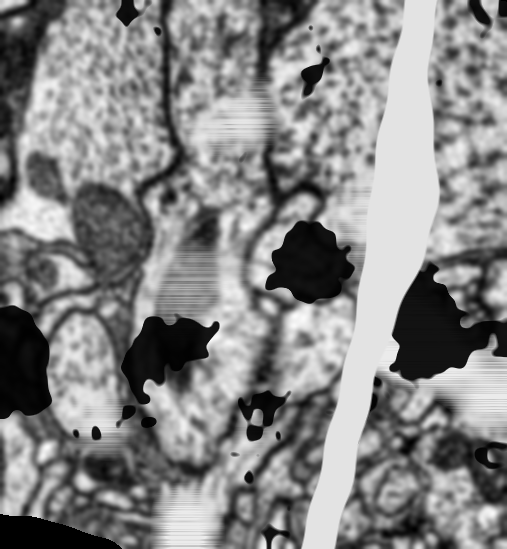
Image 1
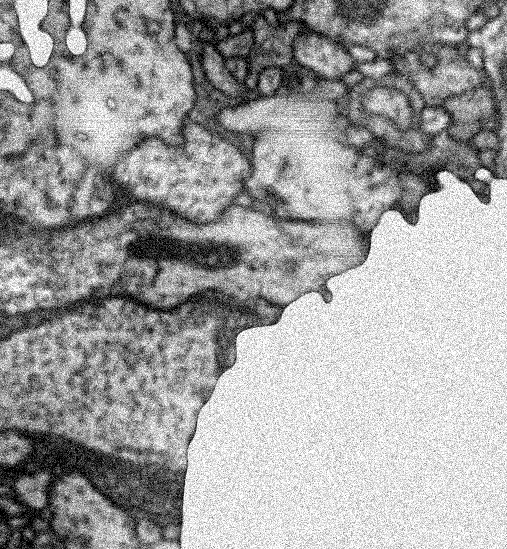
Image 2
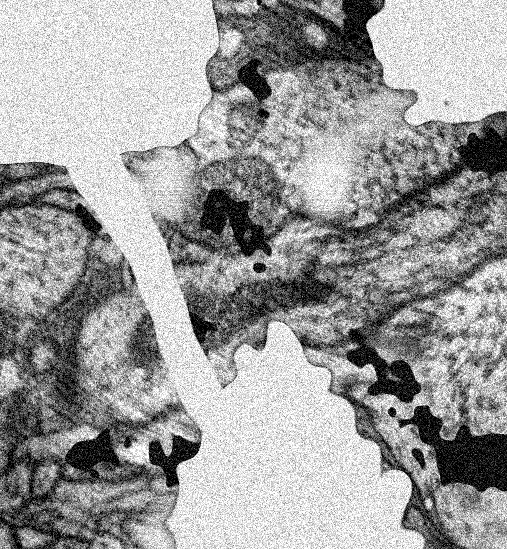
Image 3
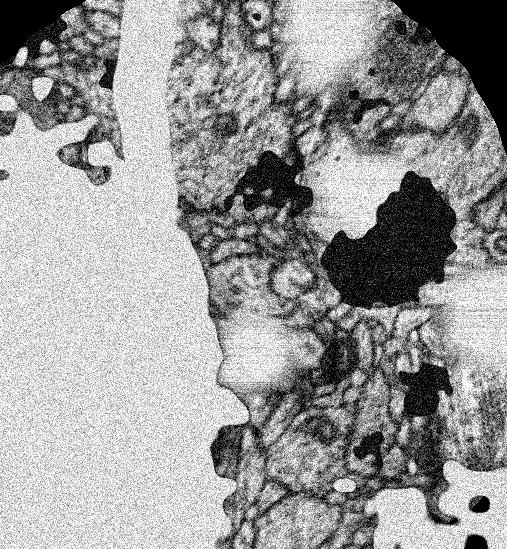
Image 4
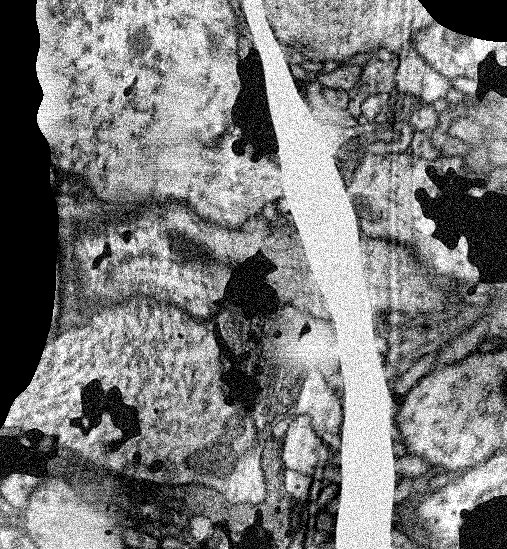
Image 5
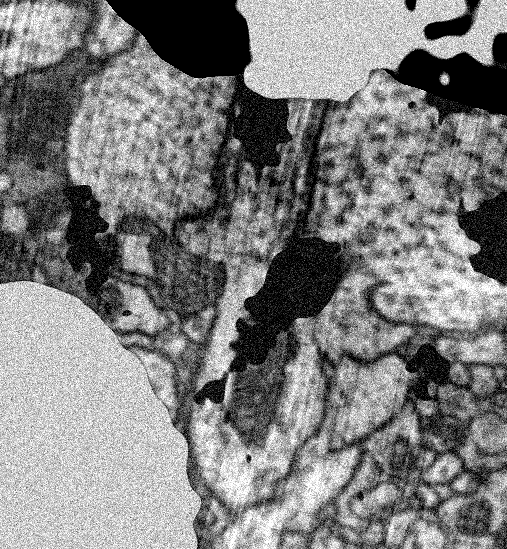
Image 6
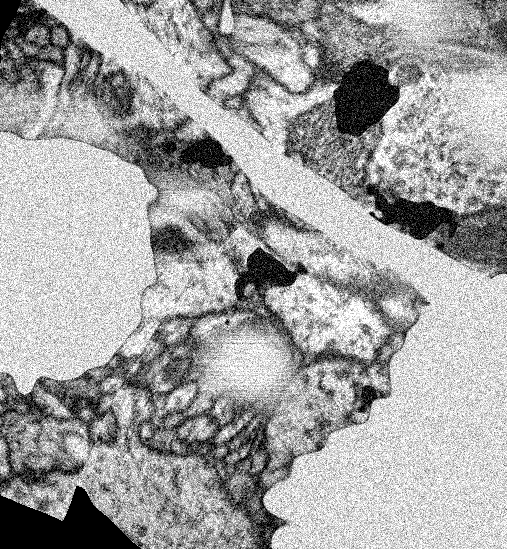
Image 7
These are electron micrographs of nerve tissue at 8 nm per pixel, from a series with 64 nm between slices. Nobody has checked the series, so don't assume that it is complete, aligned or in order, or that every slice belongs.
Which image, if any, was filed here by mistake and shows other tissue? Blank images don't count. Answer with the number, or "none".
4

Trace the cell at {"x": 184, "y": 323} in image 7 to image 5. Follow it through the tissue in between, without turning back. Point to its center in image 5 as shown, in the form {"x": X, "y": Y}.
{"x": 420, "y": 145}

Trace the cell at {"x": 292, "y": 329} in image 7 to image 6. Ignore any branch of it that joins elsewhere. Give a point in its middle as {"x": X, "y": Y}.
{"x": 346, "y": 324}

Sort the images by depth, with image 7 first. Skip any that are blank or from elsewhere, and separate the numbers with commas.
7, 5, 2, 3, 1, 6

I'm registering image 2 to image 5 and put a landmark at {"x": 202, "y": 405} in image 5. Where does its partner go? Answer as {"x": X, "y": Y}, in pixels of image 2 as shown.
{"x": 200, "y": 385}

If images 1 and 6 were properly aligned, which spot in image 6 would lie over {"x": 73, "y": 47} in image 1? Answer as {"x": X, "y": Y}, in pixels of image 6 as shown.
{"x": 117, "y": 106}

